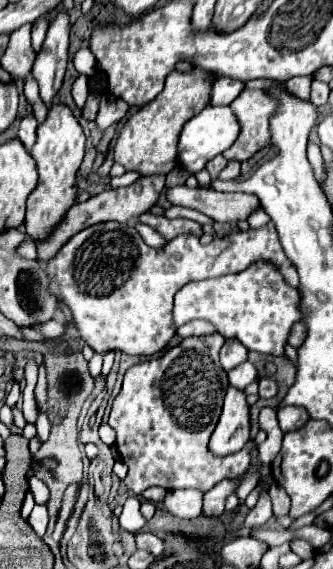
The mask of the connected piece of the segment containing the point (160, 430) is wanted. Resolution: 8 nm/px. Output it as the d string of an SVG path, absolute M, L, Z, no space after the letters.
M221 334L185 338L179 346L167 350L159 360L147 360L147 362L135 364L125 372L123 388L111 406L109 426L117 432L117 442L115 442L117 450L121 454L121 460L129 466L125 486L133 494L141 494L151 486L161 486L165 490L195 488L195 490L207 492L223 478L227 480L241 478L249 468L253 444L247 444L243 450L227 458L215 458L207 446L221 414L225 390L229 386L227 374L219 364L219 350L223 344L225 344L225 338Z

